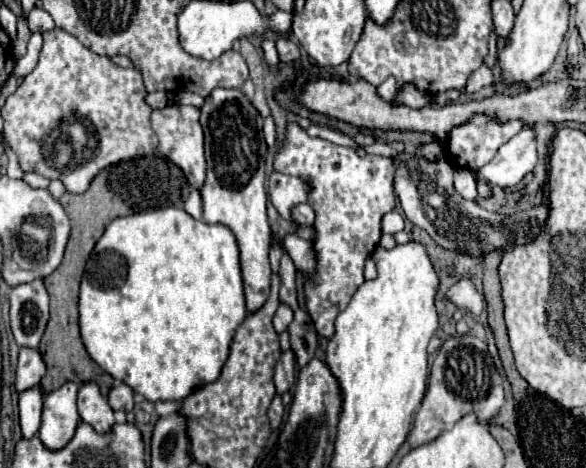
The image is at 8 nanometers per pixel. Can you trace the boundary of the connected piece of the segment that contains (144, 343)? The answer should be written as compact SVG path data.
M162 207L146 213L136 213L128 217L114 219L100 241L96 243L88 263L86 271L82 275L80 283L80 335L84 341L84 347L88 355L114 379L126 383L134 393L140 393L148 401L182 401L188 397L194 389L214 383L228 359L232 335L236 333L236 327L246 317L246 303L244 303L244 291L242 291L242 273L240 273L240 259L238 259L238 245L232 231L224 225L208 225L204 221L192 219L184 209L178 207Z

